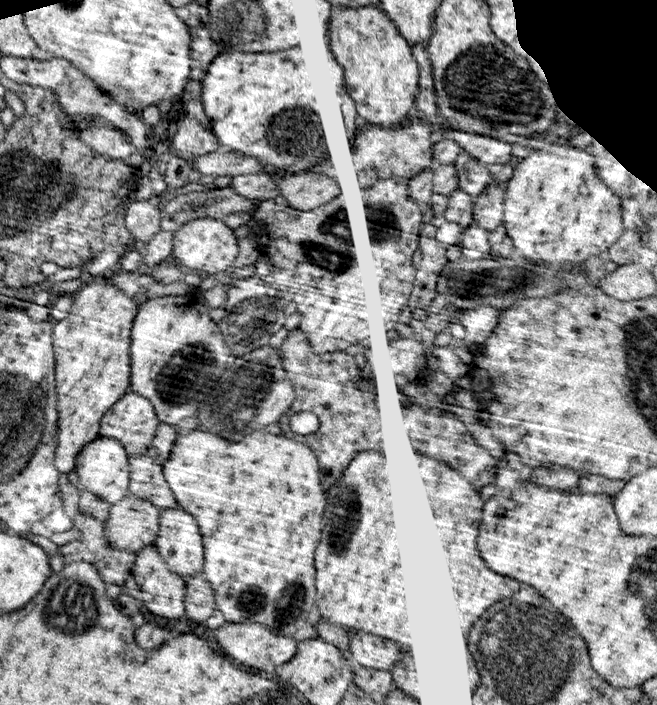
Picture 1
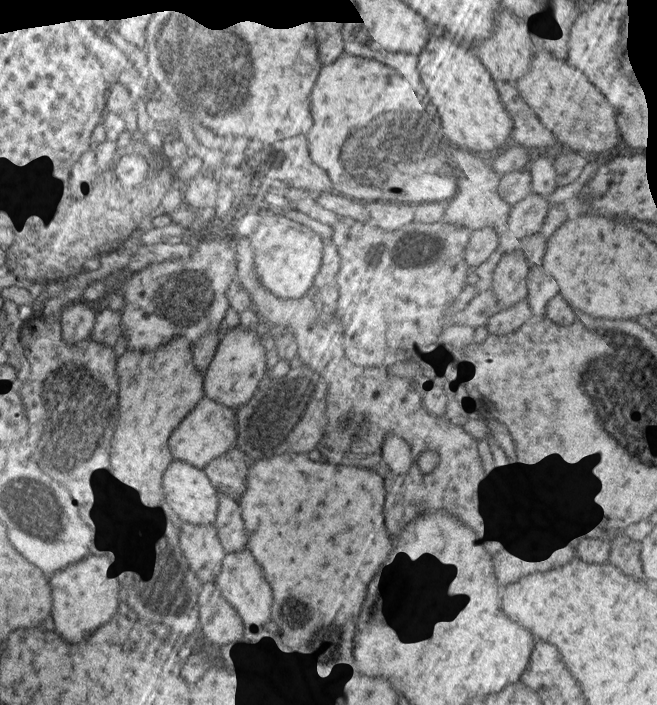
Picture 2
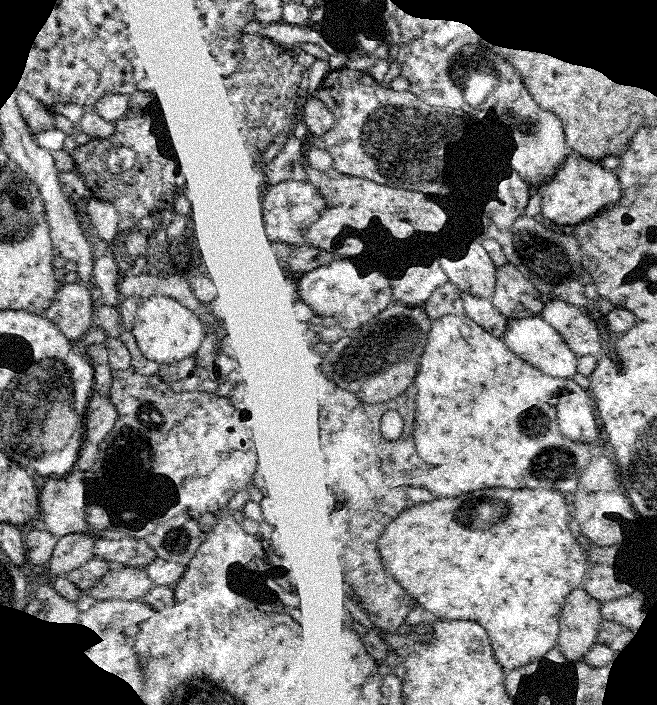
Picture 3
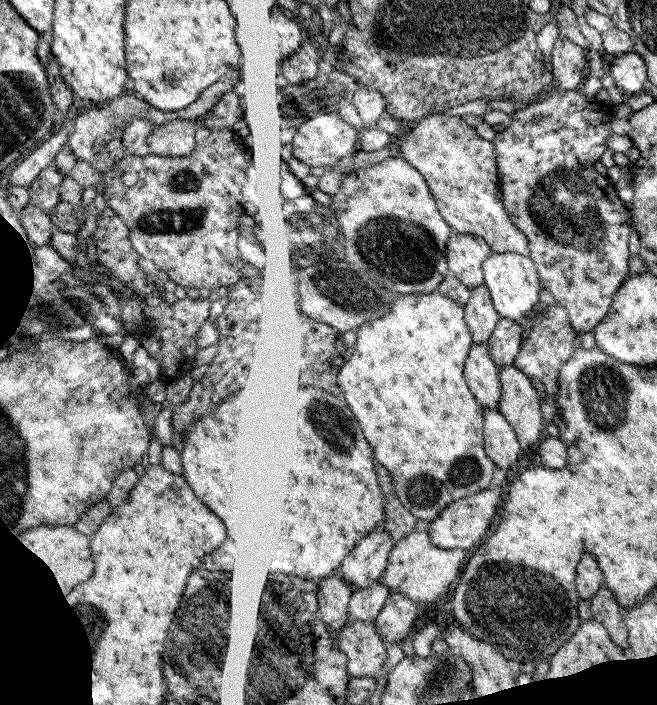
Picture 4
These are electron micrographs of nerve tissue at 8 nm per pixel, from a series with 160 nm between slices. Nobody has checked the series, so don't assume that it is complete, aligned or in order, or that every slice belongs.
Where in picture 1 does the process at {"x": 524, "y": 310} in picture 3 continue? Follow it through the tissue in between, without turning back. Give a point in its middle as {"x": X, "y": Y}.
{"x": 132, "y": 525}

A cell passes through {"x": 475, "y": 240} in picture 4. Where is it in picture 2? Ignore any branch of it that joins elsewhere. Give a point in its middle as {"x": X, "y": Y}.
{"x": 209, "y": 431}

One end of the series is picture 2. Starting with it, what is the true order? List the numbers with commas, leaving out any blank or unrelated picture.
2, 3, 1, 4

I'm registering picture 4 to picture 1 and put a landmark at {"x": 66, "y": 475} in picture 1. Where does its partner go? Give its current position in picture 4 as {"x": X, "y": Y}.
{"x": 545, "y": 282}

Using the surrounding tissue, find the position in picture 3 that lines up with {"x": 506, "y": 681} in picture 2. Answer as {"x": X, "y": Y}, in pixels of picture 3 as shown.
{"x": 559, "y": 641}

